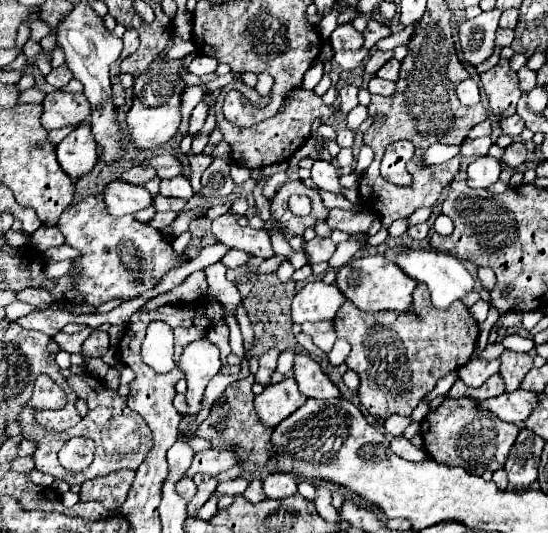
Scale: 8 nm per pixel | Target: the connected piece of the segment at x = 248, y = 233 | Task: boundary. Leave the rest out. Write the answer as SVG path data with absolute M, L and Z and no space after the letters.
M233 213L221 215L213 221L213 235L217 241L227 245L229 249L243 249L255 257L273 257L271 241L267 231L257 231L251 227L239 227Z

